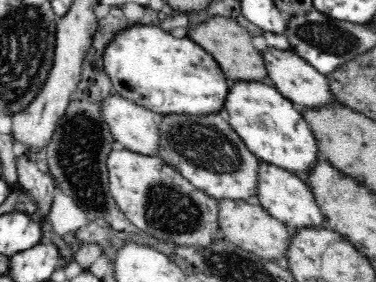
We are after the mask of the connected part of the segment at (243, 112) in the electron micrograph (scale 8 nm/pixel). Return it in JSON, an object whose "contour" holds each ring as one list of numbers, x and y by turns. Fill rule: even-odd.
{"contour":[[234,81,224,103,230,126,260,162,306,176,320,156,314,132,300,109,266,81]]}

